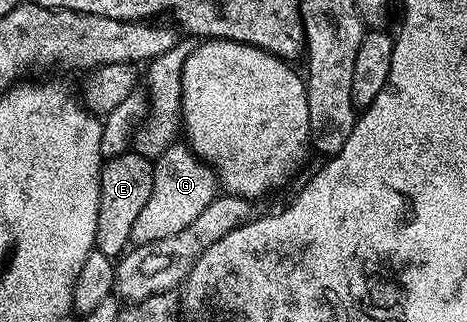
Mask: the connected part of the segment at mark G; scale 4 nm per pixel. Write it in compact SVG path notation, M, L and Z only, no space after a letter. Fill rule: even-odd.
M172 142L168 144L161 155L154 157L153 163L155 165L153 190L149 193L149 202L145 202L141 214L137 214L137 222L133 222L133 230L131 231L132 241L136 245L152 244L158 240L173 238L177 234L181 234L190 224L195 223L195 219L214 202L217 195L215 169L211 165L203 163L186 143Z

